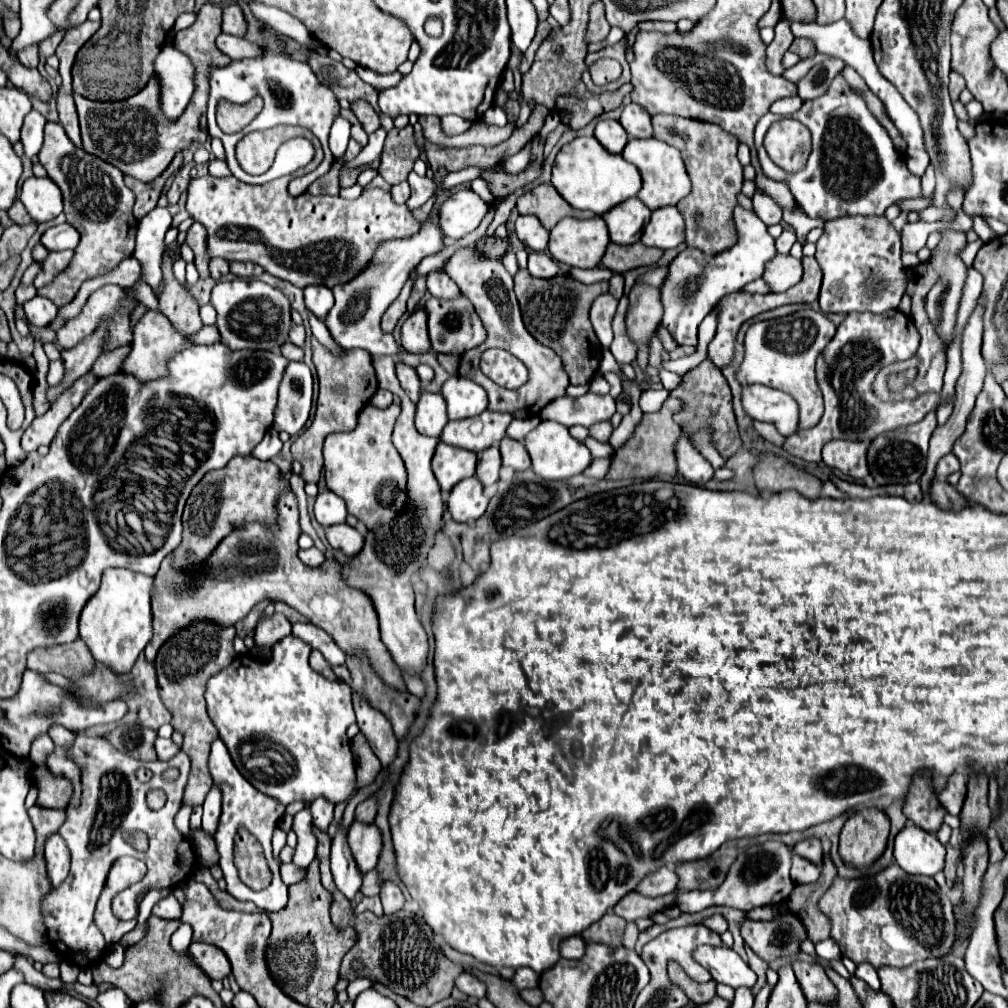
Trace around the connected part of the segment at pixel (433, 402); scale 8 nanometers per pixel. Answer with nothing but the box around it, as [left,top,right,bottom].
[414,392,448,438]

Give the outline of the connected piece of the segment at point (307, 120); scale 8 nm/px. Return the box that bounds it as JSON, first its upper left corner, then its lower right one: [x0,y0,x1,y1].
[208,28,340,192]

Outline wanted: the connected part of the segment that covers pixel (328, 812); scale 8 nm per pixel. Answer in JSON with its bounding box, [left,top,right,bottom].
[310,798,334,832]

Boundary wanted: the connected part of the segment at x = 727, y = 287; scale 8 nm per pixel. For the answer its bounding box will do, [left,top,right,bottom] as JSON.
[660,206,776,346]

